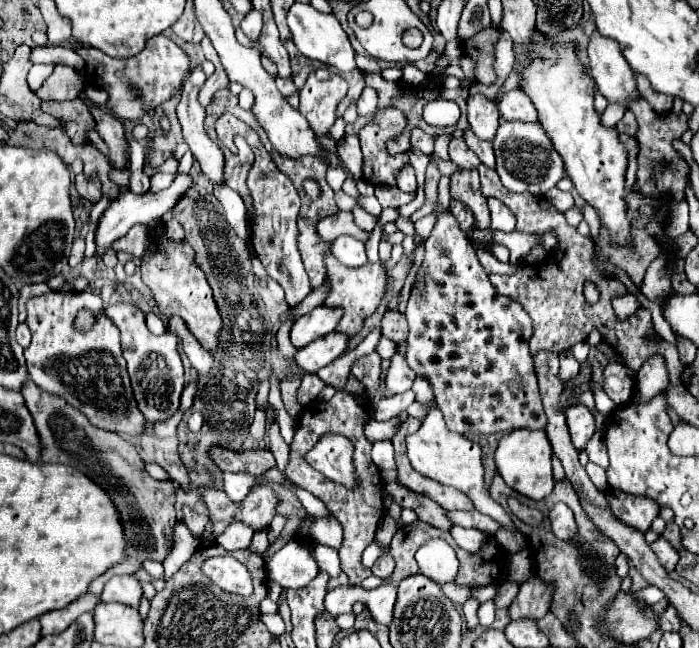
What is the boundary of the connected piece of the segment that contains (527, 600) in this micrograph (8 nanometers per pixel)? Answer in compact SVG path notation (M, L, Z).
M531 576L519 588L513 604L509 606L509 616L517 618L533 618L539 620L549 612L553 600L553 584L541 582L541 578Z

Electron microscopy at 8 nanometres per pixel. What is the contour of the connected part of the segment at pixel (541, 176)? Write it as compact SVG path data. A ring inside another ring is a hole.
M501 120L497 136L493 140L493 148L495 148L495 158L497 158L495 170L503 186L515 194L529 192L535 196L543 196L565 176L561 156L555 152L551 140L545 136L543 128L537 122L525 124L525 122Z

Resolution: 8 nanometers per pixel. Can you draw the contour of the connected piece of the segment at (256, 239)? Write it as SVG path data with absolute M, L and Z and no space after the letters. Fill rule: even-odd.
M255 144L255 162L247 176L247 188L251 196L253 206L253 220L251 220L251 242L255 252L259 254L259 260L263 262L267 274L281 284L285 290L285 298L289 306L299 304L309 292L309 276L303 268L301 254L297 250L297 212L299 212L299 194L293 186L293 182L277 170L275 162L271 160L269 152L263 148L263 144ZM259 174L265 174L267 178L261 180Z

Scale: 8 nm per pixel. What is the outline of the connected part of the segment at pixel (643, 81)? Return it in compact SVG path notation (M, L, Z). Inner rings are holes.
M637 74L637 90L639 90L641 98L645 98L645 100L653 106L655 112L665 114L665 112L671 110L671 106L673 106L673 96L657 94L657 92L653 90L653 86L649 86L649 80L647 80L645 76L641 76L641 74Z

